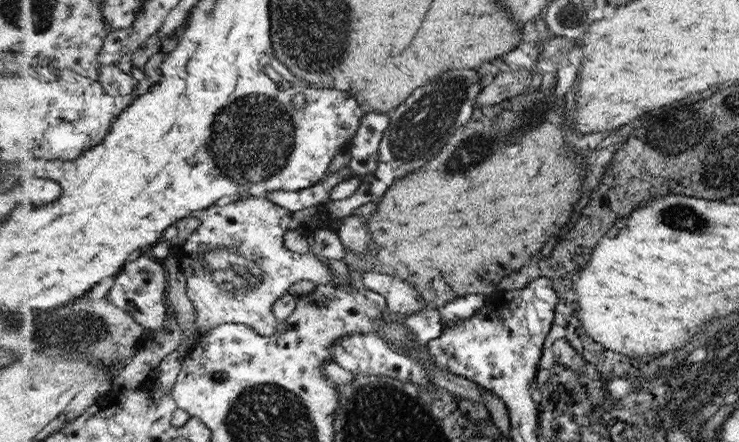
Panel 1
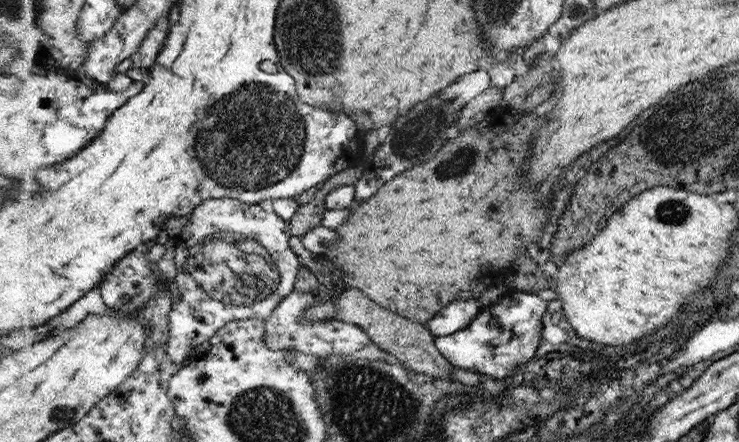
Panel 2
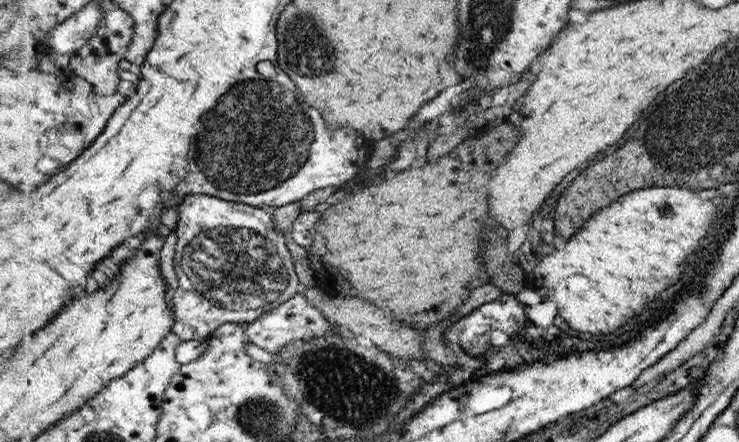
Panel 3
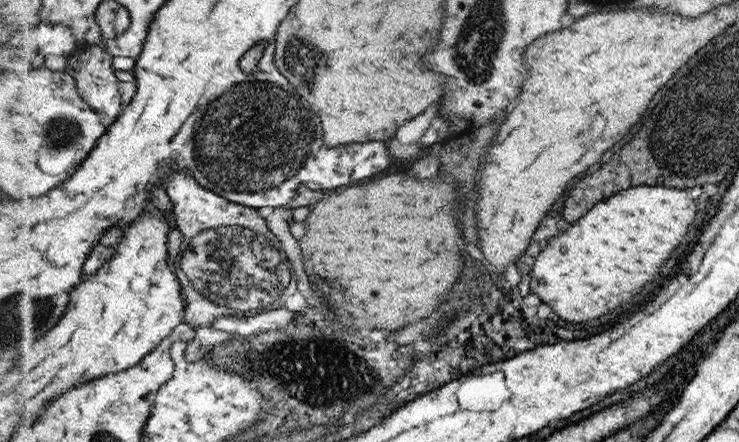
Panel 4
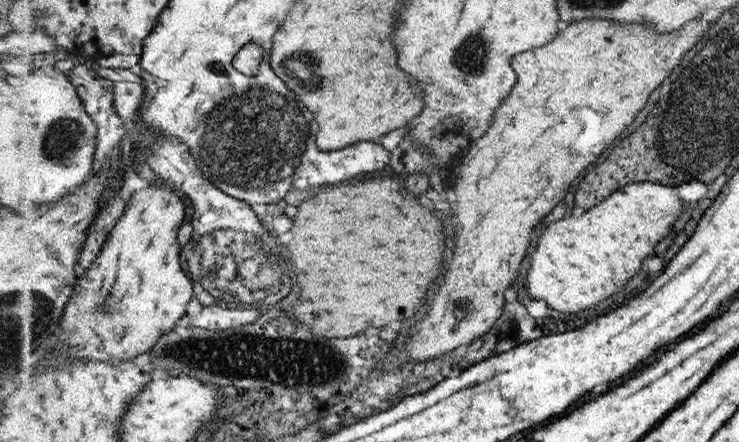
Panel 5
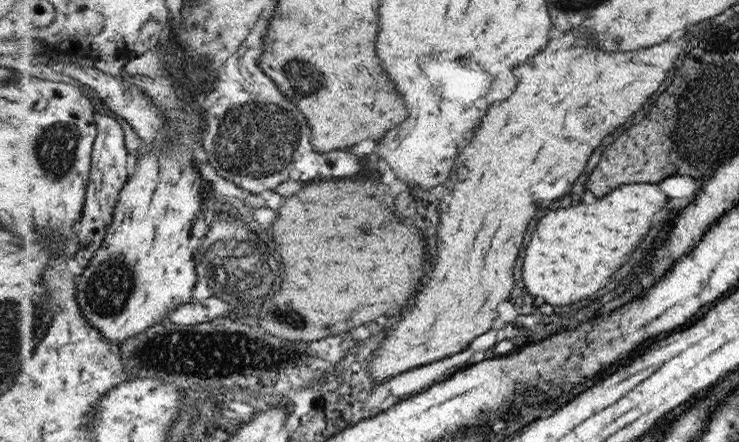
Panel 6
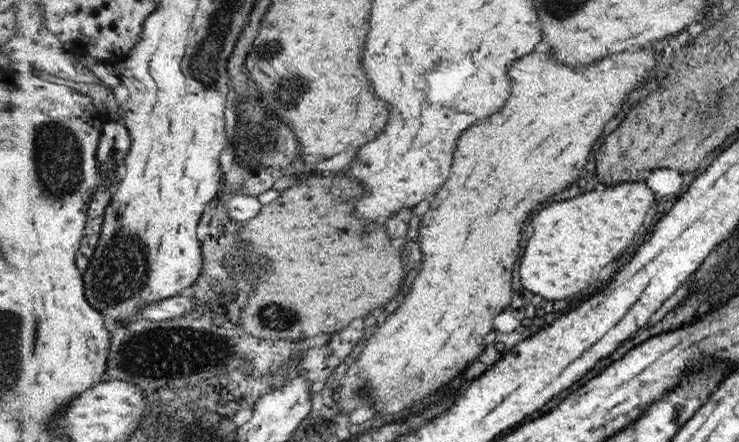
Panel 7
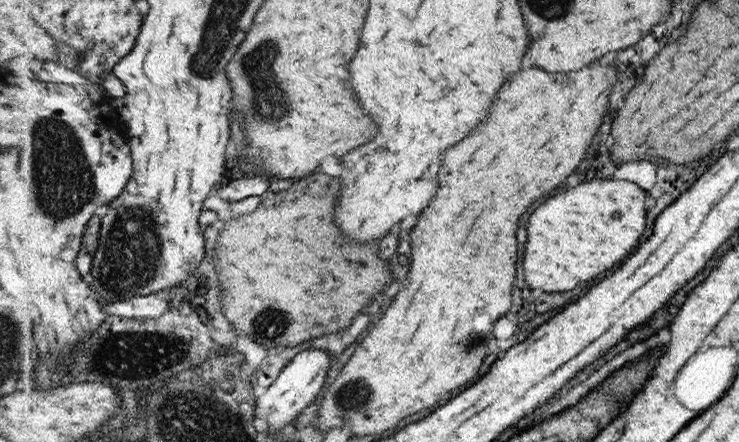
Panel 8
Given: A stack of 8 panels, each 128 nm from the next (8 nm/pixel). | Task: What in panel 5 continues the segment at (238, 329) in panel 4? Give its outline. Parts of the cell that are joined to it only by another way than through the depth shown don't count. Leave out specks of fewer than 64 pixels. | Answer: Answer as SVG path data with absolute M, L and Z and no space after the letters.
M206 306L194 319L194 326L207 328L214 332L214 340L224 339L224 330L238 328L244 324L258 322L262 318L260 310L228 310L222 306Z

